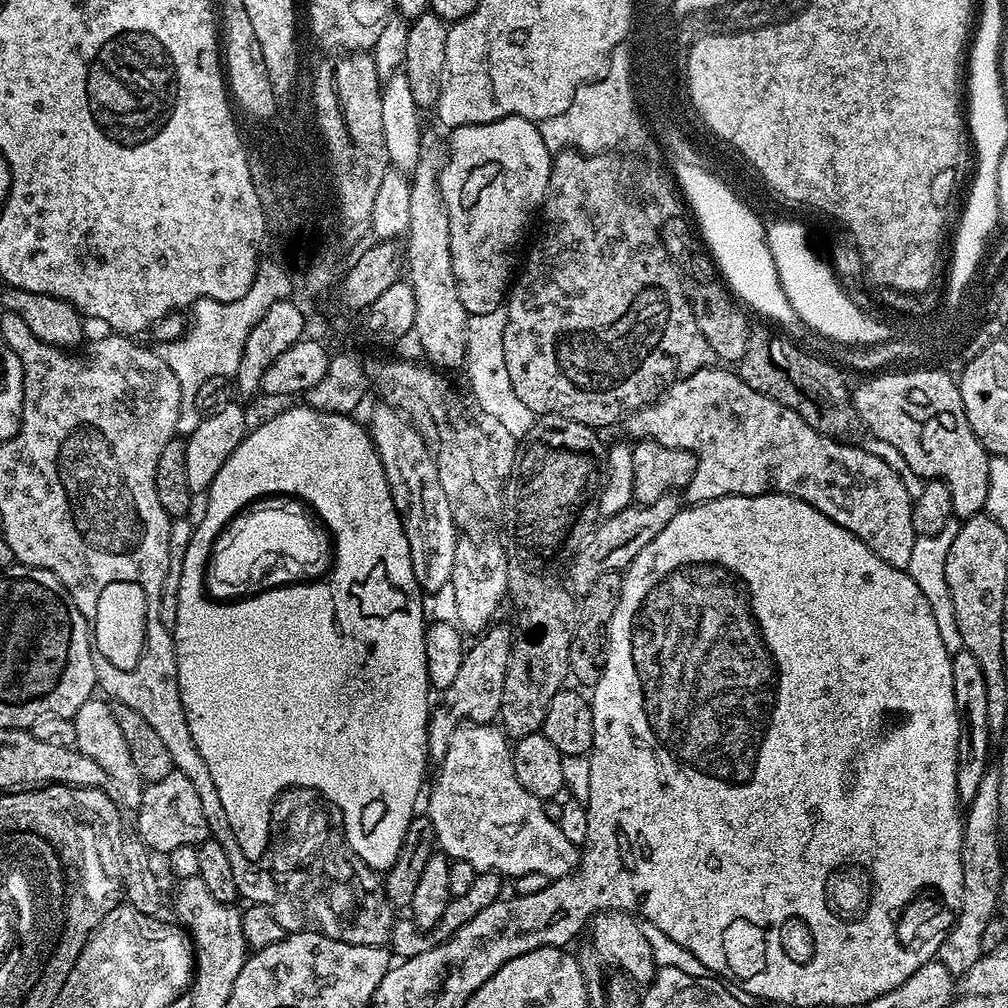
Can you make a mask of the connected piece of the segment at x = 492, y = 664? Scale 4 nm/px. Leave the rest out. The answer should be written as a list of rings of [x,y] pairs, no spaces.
[[[492,626],[479,637],[476,645],[469,647],[462,658],[458,675],[448,688],[443,689],[444,705],[431,713],[428,722],[428,751],[439,758],[446,754],[446,746],[453,728],[465,723],[491,724],[500,715],[502,686],[506,686],[506,670],[512,657],[513,633]]]

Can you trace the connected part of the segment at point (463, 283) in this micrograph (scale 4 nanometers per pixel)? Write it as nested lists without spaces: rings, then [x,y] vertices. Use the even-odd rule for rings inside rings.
[[[507,116],[501,120],[495,120],[489,124],[467,124],[461,128],[451,129],[448,140],[448,161],[441,163],[438,168],[438,179],[440,181],[440,201],[444,203],[444,210],[448,215],[449,246],[450,258],[452,259],[452,269],[456,279],[456,289],[458,298],[462,298],[462,306],[467,310],[469,316],[486,314],[487,312],[497,311],[505,299],[505,289],[500,289],[504,284],[504,279],[508,275],[511,277],[512,256],[508,251],[519,242],[524,236],[524,231],[528,228],[528,223],[533,223],[538,209],[543,205],[544,195],[548,193],[548,183],[552,173],[553,153],[549,152],[546,143],[542,140],[542,134],[539,127],[533,121],[522,118],[521,116]]]

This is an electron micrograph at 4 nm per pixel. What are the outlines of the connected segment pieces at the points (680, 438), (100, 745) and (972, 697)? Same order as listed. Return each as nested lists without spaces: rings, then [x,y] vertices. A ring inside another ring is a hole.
[[[716,367],[700,368],[694,374],[690,374],[686,378],[677,380],[676,383],[668,385],[659,398],[653,400],[650,404],[645,404],[643,408],[636,409],[635,412],[627,417],[628,432],[632,435],[632,438],[657,440],[662,442],[662,446],[681,448],[695,454],[696,469],[694,470],[694,478],[690,478],[690,482],[683,488],[683,499],[689,505],[693,505],[704,504],[708,500],[717,500],[723,496],[764,496],[768,492],[781,492],[784,496],[796,496],[799,500],[804,500],[810,506],[817,508],[822,514],[826,514],[826,518],[830,518],[838,526],[853,532],[871,552],[878,554],[878,558],[882,558],[890,566],[907,569],[910,562],[910,554],[913,553],[914,544],[917,540],[917,534],[912,521],[912,501],[914,497],[906,490],[902,478],[898,474],[894,474],[894,470],[890,470],[890,466],[886,466],[886,462],[882,462],[882,458],[874,458],[874,454],[870,454],[863,446],[839,444],[837,440],[831,440],[822,434],[818,434],[818,430],[811,428],[798,413],[790,410],[785,404],[772,400],[766,394],[754,390],[735,371],[727,372],[724,368]]]
[[[104,698],[87,700],[82,702],[82,706],[76,711],[75,716],[71,717],[71,720],[74,733],[77,735],[74,745],[76,751],[86,754],[86,758],[94,758],[94,762],[98,762],[102,770],[106,770],[106,778],[110,778],[112,783],[111,791],[121,809],[139,809],[146,782],[138,774],[134,761],[130,759],[130,749],[126,747],[126,738],[112,713],[112,704]]]
[[[963,650],[952,656],[952,673],[954,674],[954,698],[962,717],[966,735],[960,743],[960,766],[956,775],[956,789],[961,801],[971,802],[982,786],[982,778],[989,771],[988,764],[988,682],[978,658]]]

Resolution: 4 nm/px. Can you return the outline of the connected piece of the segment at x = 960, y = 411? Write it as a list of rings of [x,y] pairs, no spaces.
[[[888,370],[865,380],[868,381],[854,392],[856,409],[865,429],[882,442],[890,442],[890,446],[898,449],[914,474],[925,481],[940,480],[950,486],[952,511],[957,517],[977,516],[979,512],[985,511],[984,503],[990,486],[990,453],[984,449],[966,418],[959,383],[947,371],[941,370],[931,370],[917,376],[898,376],[894,371]]]

